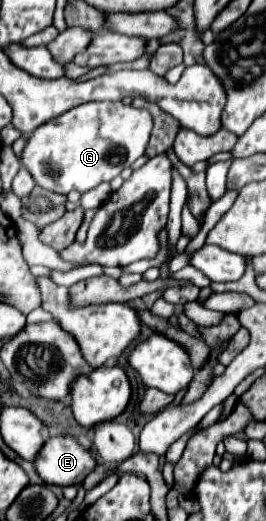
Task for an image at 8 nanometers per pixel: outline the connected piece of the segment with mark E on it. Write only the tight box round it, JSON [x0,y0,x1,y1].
[34,435,96,487]

